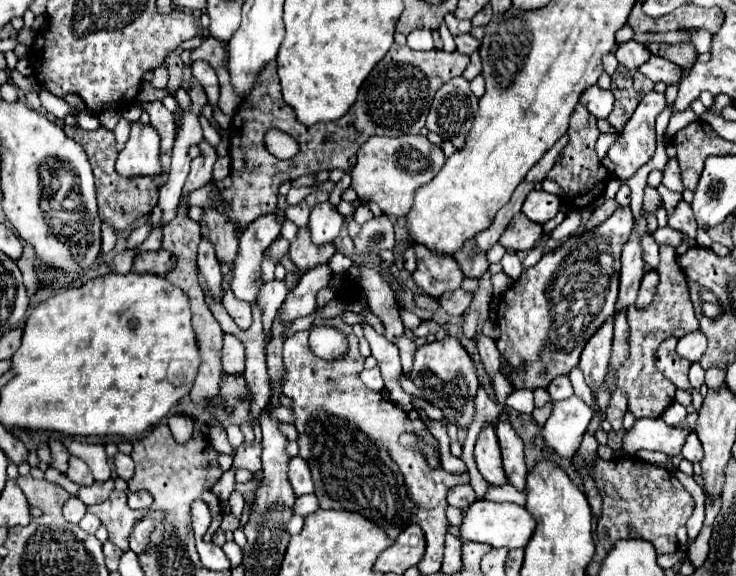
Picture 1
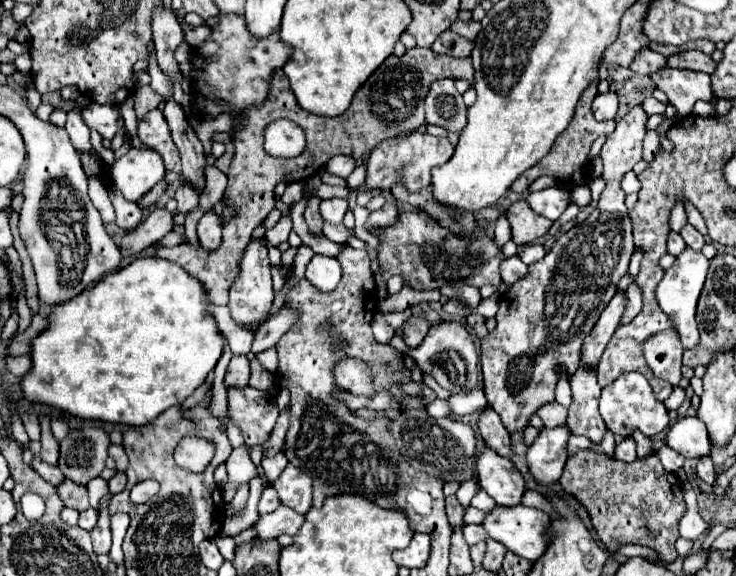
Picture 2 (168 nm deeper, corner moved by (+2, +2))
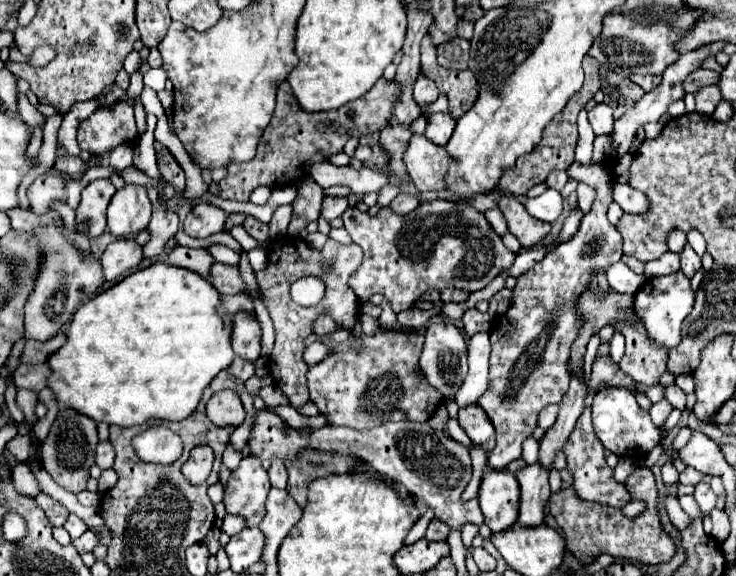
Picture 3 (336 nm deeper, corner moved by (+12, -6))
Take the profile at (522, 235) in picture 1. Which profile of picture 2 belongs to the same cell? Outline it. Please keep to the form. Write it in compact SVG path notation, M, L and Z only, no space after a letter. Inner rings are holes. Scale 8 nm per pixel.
M524 200L514 202L510 206L510 212L506 214L506 218L512 228L512 242L516 242L518 246L534 242L536 238L544 236L548 232L548 228L552 226L550 220L536 216Z

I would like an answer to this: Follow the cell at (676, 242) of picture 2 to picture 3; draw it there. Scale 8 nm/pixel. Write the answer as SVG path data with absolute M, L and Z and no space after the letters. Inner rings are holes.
M666 252L664 256L646 262L646 270L644 276L646 278L656 278L656 276L666 276L666 274L674 274L680 270L680 260L678 254L674 252Z

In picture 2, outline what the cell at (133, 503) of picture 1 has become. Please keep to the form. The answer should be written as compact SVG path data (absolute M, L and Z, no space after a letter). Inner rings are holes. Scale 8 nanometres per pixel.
M144 480L132 488L130 500L134 504L146 504L150 498L154 498L158 494L158 490L160 490L160 486L156 480Z

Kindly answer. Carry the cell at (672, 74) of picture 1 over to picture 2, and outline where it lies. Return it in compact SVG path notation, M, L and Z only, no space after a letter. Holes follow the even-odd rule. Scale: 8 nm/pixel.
M666 66L650 74L650 78L668 96L668 102L676 106L678 116L690 114L696 100L708 102L712 98L710 76L704 72L690 72Z

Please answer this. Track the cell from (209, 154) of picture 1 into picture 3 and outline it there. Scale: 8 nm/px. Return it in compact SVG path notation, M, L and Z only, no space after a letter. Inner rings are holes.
M148 194L150 202L154 206L154 214L148 226L150 232L150 240L144 244L144 258L152 258L164 252L164 246L170 238L174 238L174 234L178 232L178 216L176 212L166 212L156 194Z

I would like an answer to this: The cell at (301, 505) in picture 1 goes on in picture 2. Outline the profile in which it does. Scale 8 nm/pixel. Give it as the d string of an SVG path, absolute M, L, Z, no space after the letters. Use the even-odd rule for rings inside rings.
M278 506L272 514L264 514L260 516L260 520L250 528L240 532L240 542L236 544L244 544L250 542L250 538L260 536L260 538L278 538L280 534L290 534L294 536L300 526L304 522L304 514L298 514L296 510L288 508L288 506Z

